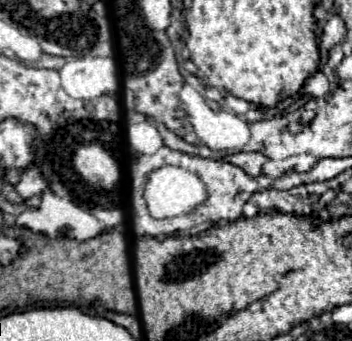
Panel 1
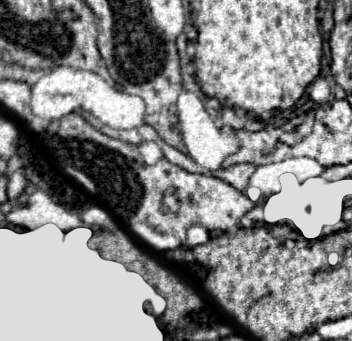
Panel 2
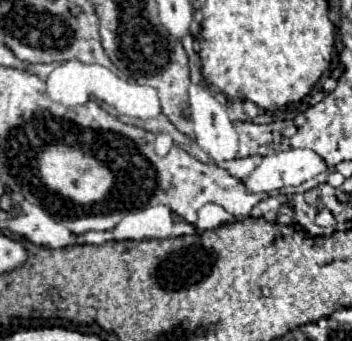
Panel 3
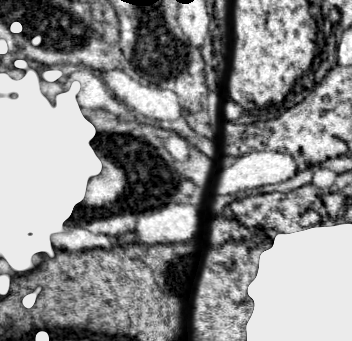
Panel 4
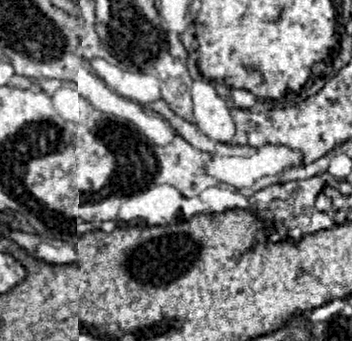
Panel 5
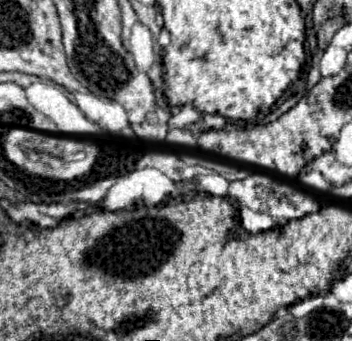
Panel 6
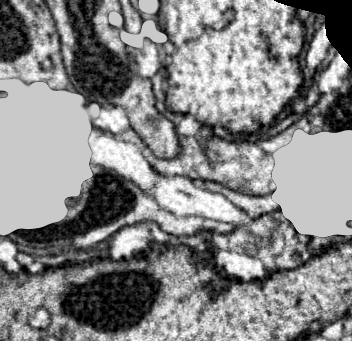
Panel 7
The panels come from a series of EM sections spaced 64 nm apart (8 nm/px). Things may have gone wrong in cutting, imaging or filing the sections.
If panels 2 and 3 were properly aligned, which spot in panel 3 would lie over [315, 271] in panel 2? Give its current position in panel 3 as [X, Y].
[328, 258]

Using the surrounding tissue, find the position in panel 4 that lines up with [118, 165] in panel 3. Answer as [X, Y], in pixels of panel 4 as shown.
[131, 167]

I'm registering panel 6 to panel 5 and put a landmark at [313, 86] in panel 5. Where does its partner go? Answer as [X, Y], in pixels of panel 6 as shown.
[285, 102]

